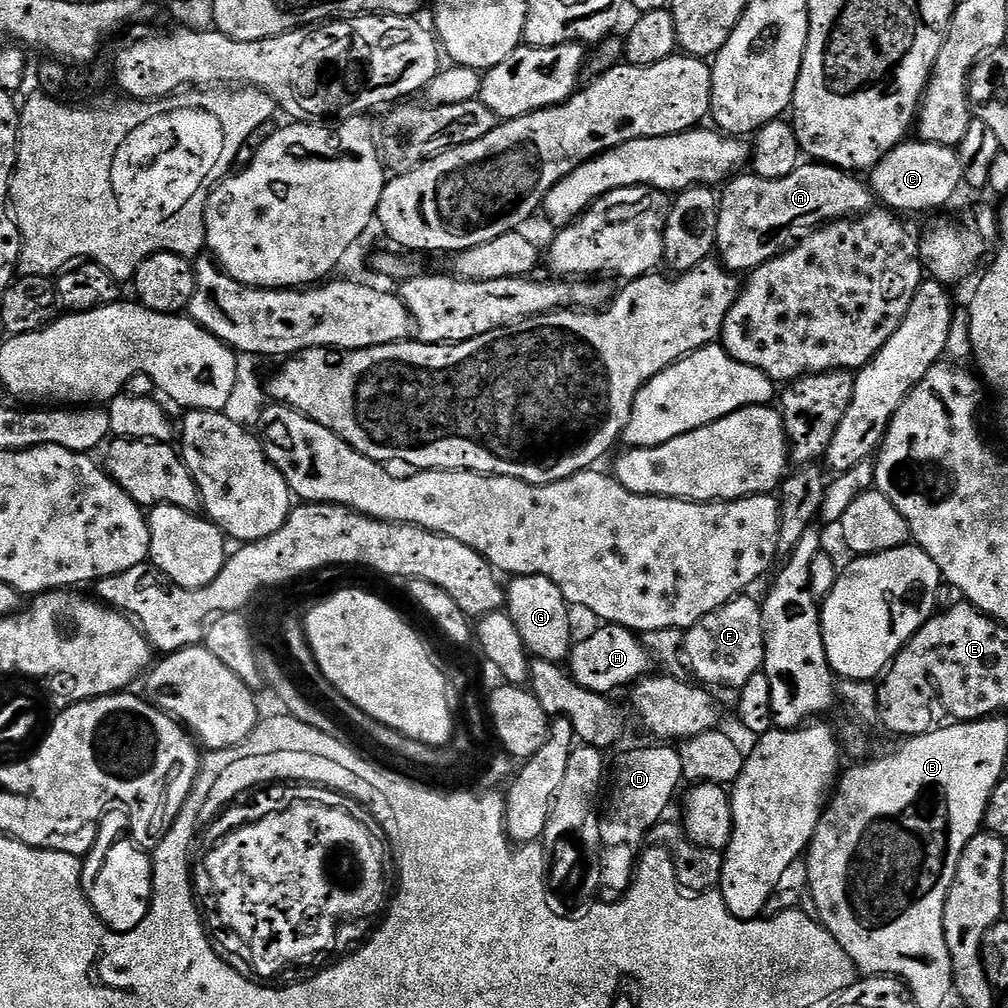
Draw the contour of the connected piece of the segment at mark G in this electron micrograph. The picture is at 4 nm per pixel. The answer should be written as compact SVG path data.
M518 576L509 579L506 584L506 611L508 617L518 626L522 642L535 659L548 660L560 664L569 659L574 645L572 638L572 616L570 605L564 599L562 590L545 576Z

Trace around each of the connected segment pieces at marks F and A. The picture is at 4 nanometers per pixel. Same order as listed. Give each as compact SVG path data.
M741 594L728 604L723 604L718 610L706 614L698 623L687 629L682 636L682 656L688 659L697 681L704 686L717 684L720 688L739 690L754 678L756 672L764 667L764 634L760 626L760 604L752 601L748 594Z
M804 162L794 170L794 174L786 174L786 178L771 180L755 174L737 175L727 181L719 193L720 213L718 214L718 238L716 239L715 255L733 274L747 274L758 266L770 262L770 258L781 256L789 248L795 248L812 232L817 232L825 224L835 220L851 220L873 211L874 197L872 189L864 184L859 175L844 172L829 164Z

